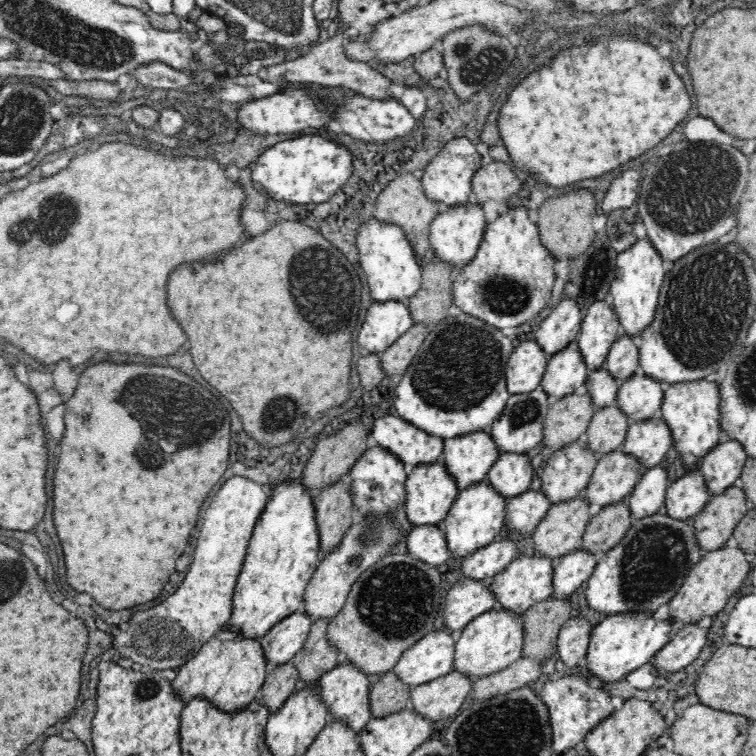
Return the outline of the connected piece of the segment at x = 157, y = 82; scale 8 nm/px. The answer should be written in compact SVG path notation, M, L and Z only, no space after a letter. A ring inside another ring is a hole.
M149 63L148 65L143 65L141 68L132 72L130 76L134 76L138 82L146 86L162 88L165 93L168 90L168 94L193 84L192 73L185 71L179 72L179 70L166 65L166 63Z

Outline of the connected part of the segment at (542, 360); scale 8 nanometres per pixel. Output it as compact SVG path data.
M535 339L518 343L510 354L505 370L508 392L528 394L540 388L548 362L547 354L537 345Z

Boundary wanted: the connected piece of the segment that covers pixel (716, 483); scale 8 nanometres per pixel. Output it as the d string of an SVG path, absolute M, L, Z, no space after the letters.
M723 438L708 454L703 455L698 470L704 476L710 494L722 494L738 484L746 460L746 451L733 438Z

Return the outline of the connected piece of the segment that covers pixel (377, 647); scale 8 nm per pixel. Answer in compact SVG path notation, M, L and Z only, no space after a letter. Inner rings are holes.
M409 553L390 554L382 557L365 570L349 592L345 606L327 626L327 639L335 646L341 658L349 660L364 674L383 674L392 671L403 652L418 640L430 634L444 601L444 586L436 567L419 561Z

